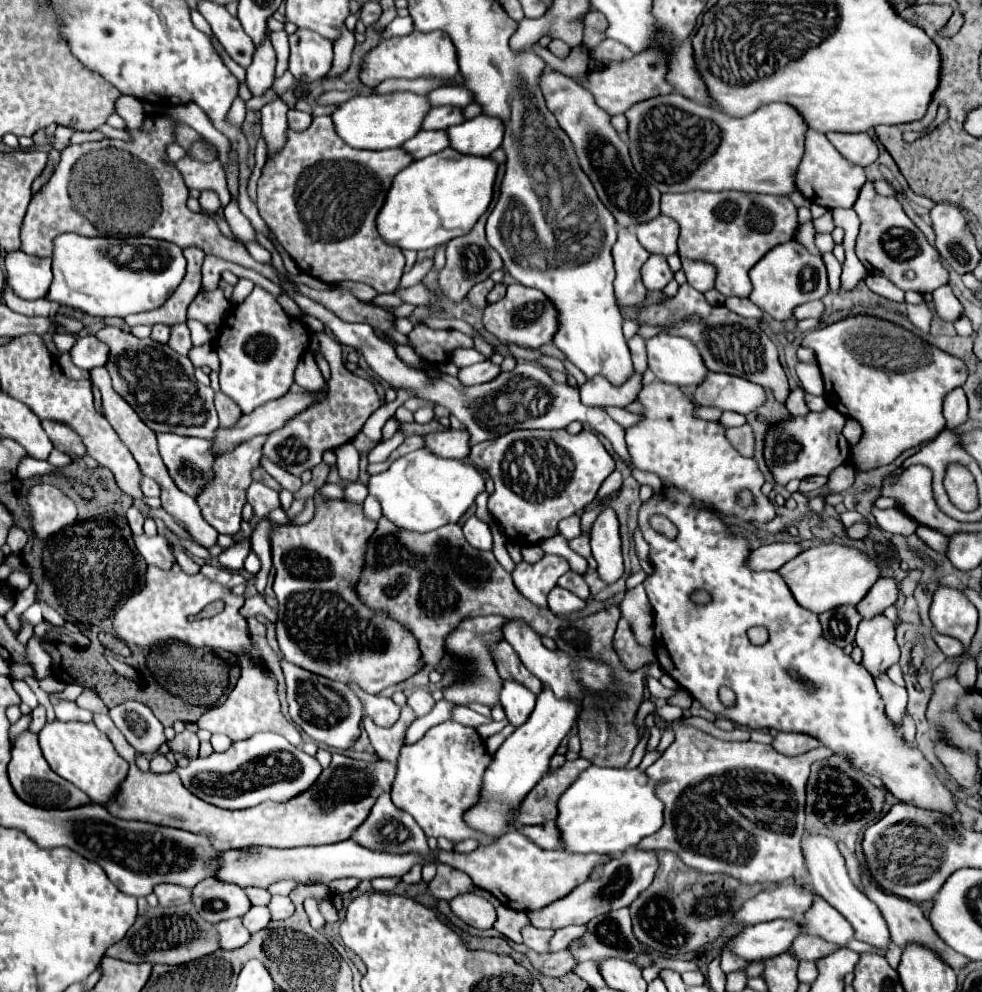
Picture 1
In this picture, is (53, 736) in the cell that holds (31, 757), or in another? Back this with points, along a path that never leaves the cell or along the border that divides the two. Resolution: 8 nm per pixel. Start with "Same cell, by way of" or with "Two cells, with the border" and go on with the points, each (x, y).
Two cells, with the border (38, 734), (39, 746), (51, 770), (56, 772), (61, 778), (74, 784), (79, 790), (85, 792), (94, 803)

